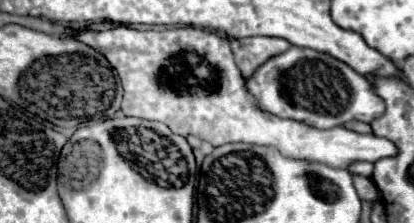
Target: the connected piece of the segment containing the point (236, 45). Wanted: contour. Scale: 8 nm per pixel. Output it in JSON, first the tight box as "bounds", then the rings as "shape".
{"bounds":[231,36,289,80],"shape":[[[253,36],[253,38],[237,38],[231,40],[231,48],[237,60],[237,66],[243,74],[245,80],[251,78],[251,74],[255,74],[255,70],[259,66],[263,66],[263,62],[267,62],[269,58],[283,54],[285,50],[289,50],[289,42],[283,38],[269,38],[269,36]]]}

